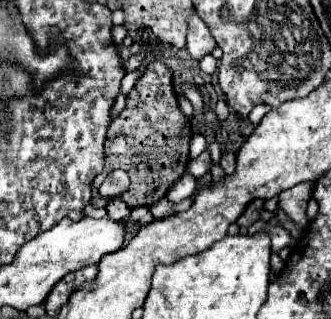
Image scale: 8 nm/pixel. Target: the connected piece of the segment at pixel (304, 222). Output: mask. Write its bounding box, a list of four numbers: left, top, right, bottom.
[279,181,313,229]

